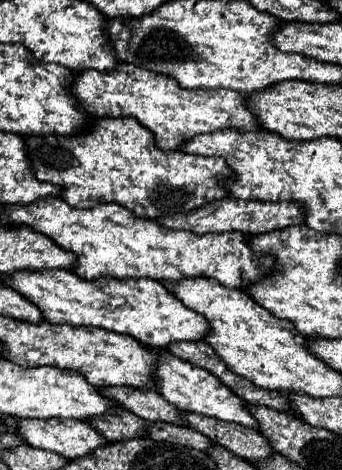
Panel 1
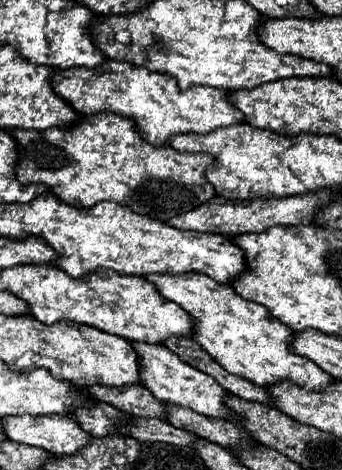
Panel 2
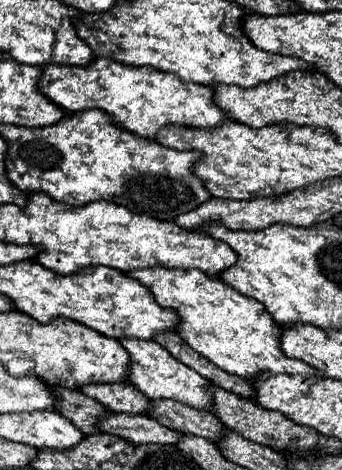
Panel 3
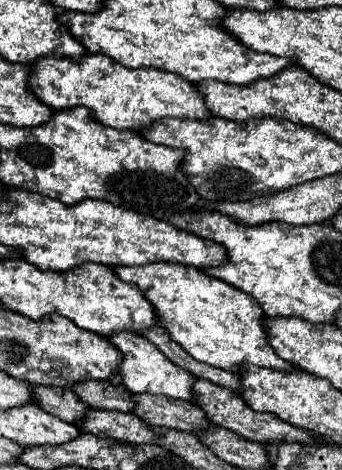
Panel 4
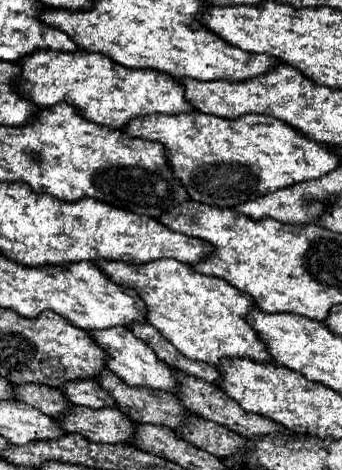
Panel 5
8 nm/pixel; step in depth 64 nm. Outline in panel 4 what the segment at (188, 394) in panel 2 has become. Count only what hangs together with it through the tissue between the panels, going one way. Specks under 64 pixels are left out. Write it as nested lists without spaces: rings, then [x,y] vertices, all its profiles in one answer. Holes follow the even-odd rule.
[[[118,332],[118,334],[108,336],[108,340],[122,352],[122,362],[118,364],[118,374],[122,378],[122,384],[130,392],[152,392],[152,394],[172,396],[172,398],[180,398],[180,400],[192,398],[192,384],[196,378],[190,372],[168,362],[168,358],[164,358],[154,348],[152,342],[148,342],[146,338],[134,334],[134,332]]]

